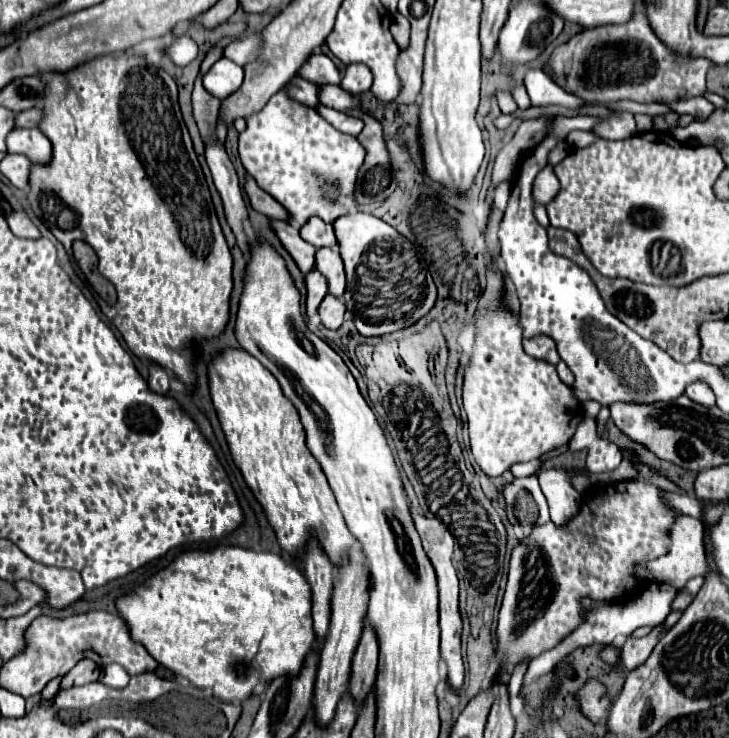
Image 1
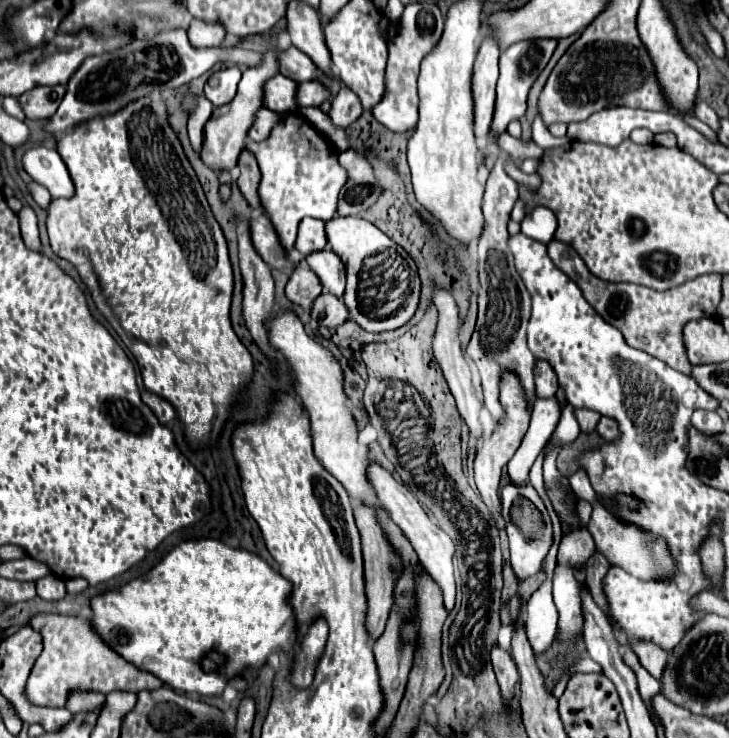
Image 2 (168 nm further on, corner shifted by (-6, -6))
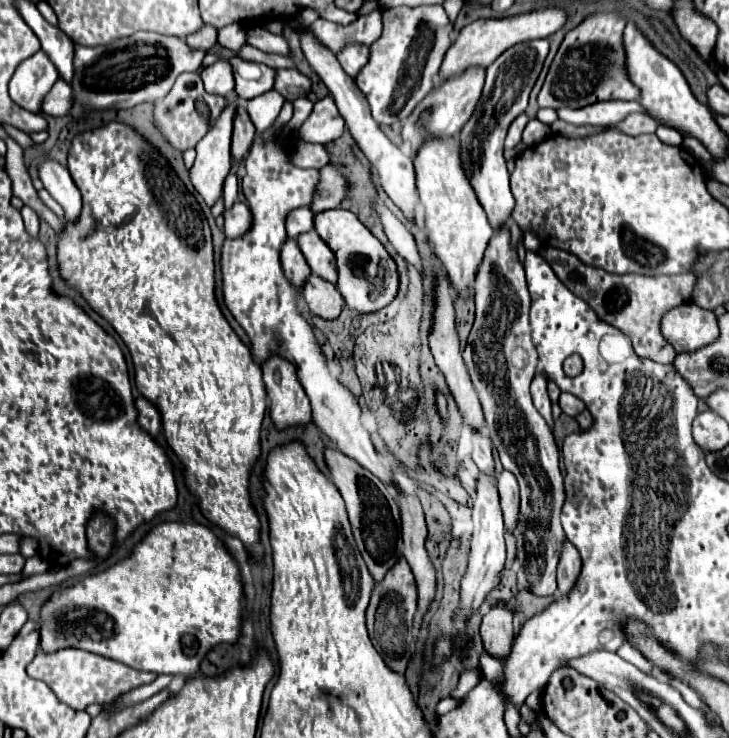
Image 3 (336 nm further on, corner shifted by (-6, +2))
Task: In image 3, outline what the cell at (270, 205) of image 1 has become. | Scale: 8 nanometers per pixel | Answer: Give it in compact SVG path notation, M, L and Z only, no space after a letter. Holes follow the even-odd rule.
M236 103L236 115L234 115L234 131L232 131L232 157L242 159L246 151L252 147L256 137L256 129L246 113L246 103Z

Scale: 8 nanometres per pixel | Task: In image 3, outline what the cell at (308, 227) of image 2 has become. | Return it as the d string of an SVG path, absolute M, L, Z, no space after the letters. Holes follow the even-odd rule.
M298 207L286 215L288 237L298 237L310 229L314 229L314 213L308 207Z

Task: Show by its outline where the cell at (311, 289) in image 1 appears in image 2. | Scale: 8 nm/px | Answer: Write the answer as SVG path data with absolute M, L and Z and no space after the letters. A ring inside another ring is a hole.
M300 265L298 271L294 271L290 275L290 281L286 285L286 297L292 303L298 303L300 307L304 307L306 311L310 311L312 303L316 301L316 297L322 293L322 283L320 279L314 275L312 269L308 269L306 265Z

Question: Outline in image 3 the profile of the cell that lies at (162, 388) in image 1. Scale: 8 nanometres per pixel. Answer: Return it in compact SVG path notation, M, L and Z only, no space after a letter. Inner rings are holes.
M138 397L138 399L136 399L136 411L138 411L138 419L136 419L138 425L140 425L148 435L156 437L156 435L160 433L160 429L162 429L158 409L156 409L150 401L146 401L144 397Z

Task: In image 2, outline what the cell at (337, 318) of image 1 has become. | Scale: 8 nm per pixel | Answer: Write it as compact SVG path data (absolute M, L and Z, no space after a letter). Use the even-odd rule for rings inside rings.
M322 293L314 301L314 307L310 313L312 313L312 319L318 317L320 325L324 325L328 329L336 329L348 321L348 311L346 311L344 301L340 301L338 297L334 297L330 293Z

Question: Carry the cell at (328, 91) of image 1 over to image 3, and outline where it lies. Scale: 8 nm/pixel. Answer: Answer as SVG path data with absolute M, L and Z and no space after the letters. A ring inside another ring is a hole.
M276 69L274 89L286 101L294 101L310 91L310 79L306 79L298 69Z

